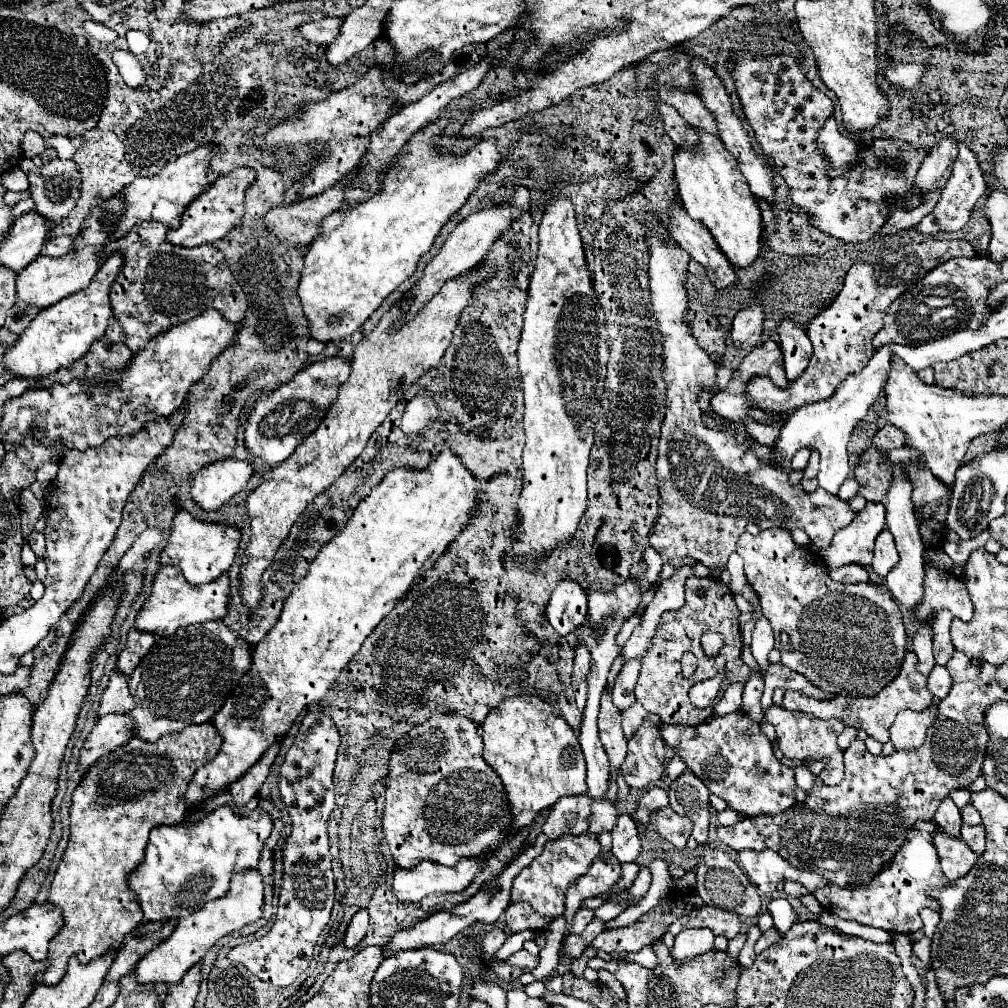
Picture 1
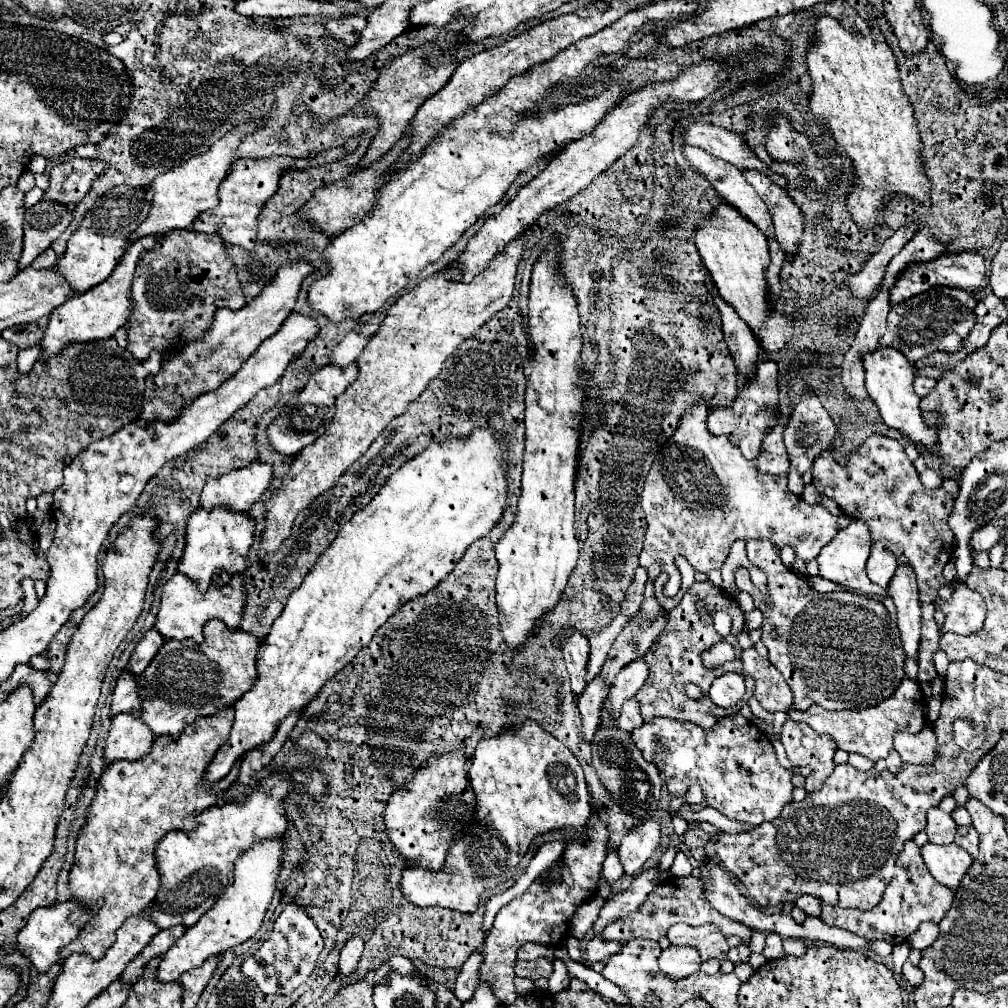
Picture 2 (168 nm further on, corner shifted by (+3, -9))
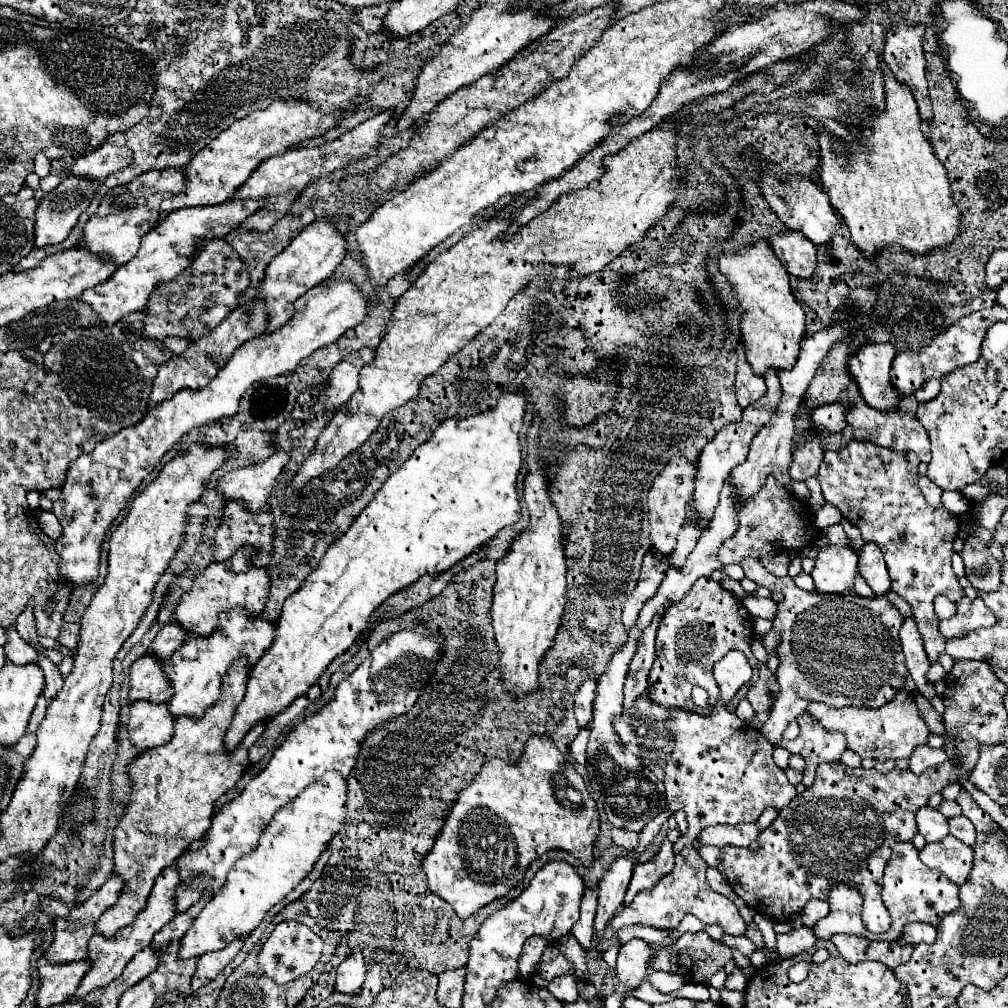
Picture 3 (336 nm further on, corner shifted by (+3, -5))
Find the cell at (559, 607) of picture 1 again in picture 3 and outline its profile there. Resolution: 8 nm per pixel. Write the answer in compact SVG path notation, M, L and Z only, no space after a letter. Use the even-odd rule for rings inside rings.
M584 680L580 690L576 692L574 700L574 712L576 712L576 722L580 728L588 728L592 722L592 702L596 696L596 682L594 680Z

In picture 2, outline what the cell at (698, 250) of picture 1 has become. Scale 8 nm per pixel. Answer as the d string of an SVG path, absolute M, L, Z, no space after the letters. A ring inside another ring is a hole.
M712 280L706 282L706 288L712 294L712 300L716 304L716 308L720 310L722 316L722 332L724 332L724 340L736 360L736 366L746 374L752 376L754 372L754 364L758 360L758 348L760 344L756 342L754 332L748 328L748 324L736 314L736 310L716 292L716 284Z

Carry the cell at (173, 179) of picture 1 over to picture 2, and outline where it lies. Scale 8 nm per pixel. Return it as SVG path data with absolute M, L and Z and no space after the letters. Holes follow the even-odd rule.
M244 124L242 130L228 132L226 136L216 140L206 154L186 160L184 164L168 170L166 174L160 174L150 186L146 186L144 194L150 204L150 212L148 212L148 218L140 224L140 228L134 230L134 234L132 234L134 240L138 240L146 234L158 236L158 234L164 234L164 232L170 232L176 228L192 228L192 222L196 220L196 216L200 212L216 208L216 204L218 204L216 192L218 192L220 182L228 174L232 162L236 160L234 152L236 152L242 136L250 134L254 128L256 128L256 124Z

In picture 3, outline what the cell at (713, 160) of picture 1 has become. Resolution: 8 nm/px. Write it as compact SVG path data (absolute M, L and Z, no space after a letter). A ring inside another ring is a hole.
M764 240L752 248L722 254L718 264L732 282L734 294L744 310L742 340L752 372L756 376L764 376L766 370L790 370L796 364L796 356L800 354L800 342L806 336L806 322L804 310L792 294L790 274L786 268Z

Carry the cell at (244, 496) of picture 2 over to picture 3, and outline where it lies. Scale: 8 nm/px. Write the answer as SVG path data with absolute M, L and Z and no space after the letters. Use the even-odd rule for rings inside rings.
M278 450L260 464L254 464L248 468L238 468L236 472L228 472L228 476L224 476L224 480L220 480L218 492L224 494L228 500L242 498L248 510L262 512L272 494L276 478L284 470L288 460L290 460L290 456L282 450Z

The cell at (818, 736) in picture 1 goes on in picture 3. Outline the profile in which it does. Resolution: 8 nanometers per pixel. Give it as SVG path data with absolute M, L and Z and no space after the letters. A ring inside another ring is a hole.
M808 712L798 716L796 722L800 726L800 736L796 740L782 740L780 746L790 754L798 754L804 758L806 768L802 784L808 788L814 784L818 764L840 760L842 752L846 750L846 740L842 732L830 732L822 728Z

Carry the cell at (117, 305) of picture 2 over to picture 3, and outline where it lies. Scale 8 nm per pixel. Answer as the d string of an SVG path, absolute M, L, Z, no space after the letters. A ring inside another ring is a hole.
M230 198L218 206L202 206L202 208L180 208L170 212L152 232L148 232L140 244L138 254L128 262L122 264L108 282L102 282L90 290L86 290L80 300L86 300L100 320L106 326L116 324L120 316L144 310L150 294L162 282L174 280L182 274L196 258L200 248L204 248L212 238L226 238L230 232L238 230L240 224L252 216L256 210L264 208L264 200L258 198Z

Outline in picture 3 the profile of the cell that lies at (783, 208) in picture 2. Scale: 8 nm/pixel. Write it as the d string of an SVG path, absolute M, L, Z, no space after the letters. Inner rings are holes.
M784 232L778 236L770 238L770 246L776 254L776 258L784 264L784 268L796 276L796 278L812 278L816 272L816 262L818 262L818 254L816 254L816 246L808 244L808 240L804 240L804 236L800 236L798 232Z

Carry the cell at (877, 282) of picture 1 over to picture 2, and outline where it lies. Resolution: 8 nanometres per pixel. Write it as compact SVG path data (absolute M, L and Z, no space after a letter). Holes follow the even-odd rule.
M974 252L942 254L942 256L928 260L928 262L912 262L896 278L896 282L890 290L890 304L896 306L902 300L916 296L920 292L926 292L932 286L952 286L952 288L962 288L966 292L976 292L976 290L986 286L986 272L988 270L984 266L984 258L980 254L974 254Z

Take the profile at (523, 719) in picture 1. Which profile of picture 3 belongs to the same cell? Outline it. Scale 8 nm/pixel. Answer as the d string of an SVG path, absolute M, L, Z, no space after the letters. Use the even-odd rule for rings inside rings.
M532 736L518 764L510 766L504 760L490 760L484 764L474 784L460 792L460 798L446 818L434 848L422 862L422 872L428 876L430 890L444 898L456 910L456 914L466 920L476 910L498 898L504 898L510 888L518 886L528 866L550 850L564 850L576 856L584 866L590 866L594 860L594 842L598 832L600 818L596 814L596 802L590 798L582 776L564 758L552 740Z

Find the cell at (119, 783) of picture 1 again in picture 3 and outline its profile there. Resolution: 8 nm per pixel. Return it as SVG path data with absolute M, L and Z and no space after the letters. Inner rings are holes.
M238 658L222 680L222 698L212 704L202 718L178 716L172 740L164 746L144 750L140 758L128 766L134 790L130 806L114 830L114 874L130 884L126 884L122 890L118 902L110 906L98 920L98 932L104 936L114 936L120 928L136 918L136 912L146 906L154 878L164 870L164 866L172 864L192 840L206 834L216 800L224 792L232 790L248 768L248 748L264 732L266 720L254 724L234 752L228 752L224 746L224 734L230 726L234 710L240 704L240 698L244 698L246 692L250 674L246 666L246 660Z

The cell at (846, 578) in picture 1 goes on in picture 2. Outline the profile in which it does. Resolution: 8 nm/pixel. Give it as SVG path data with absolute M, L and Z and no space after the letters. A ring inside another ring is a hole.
M814 576L814 578L808 578L808 580L812 582L812 588L816 588L816 590L820 590L820 592L834 592L834 590L844 588L844 586L836 584L836 582L830 582L830 580L822 578L822 576Z

